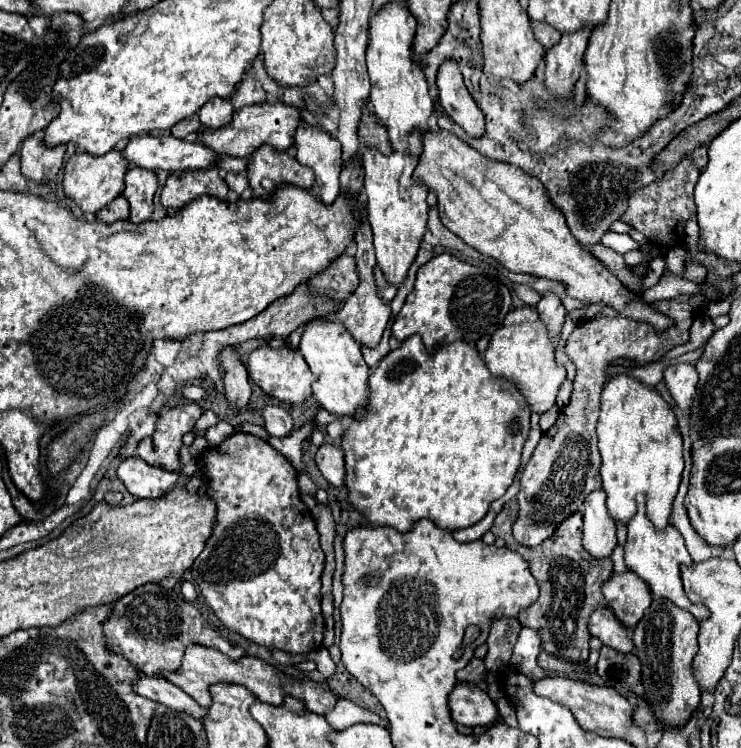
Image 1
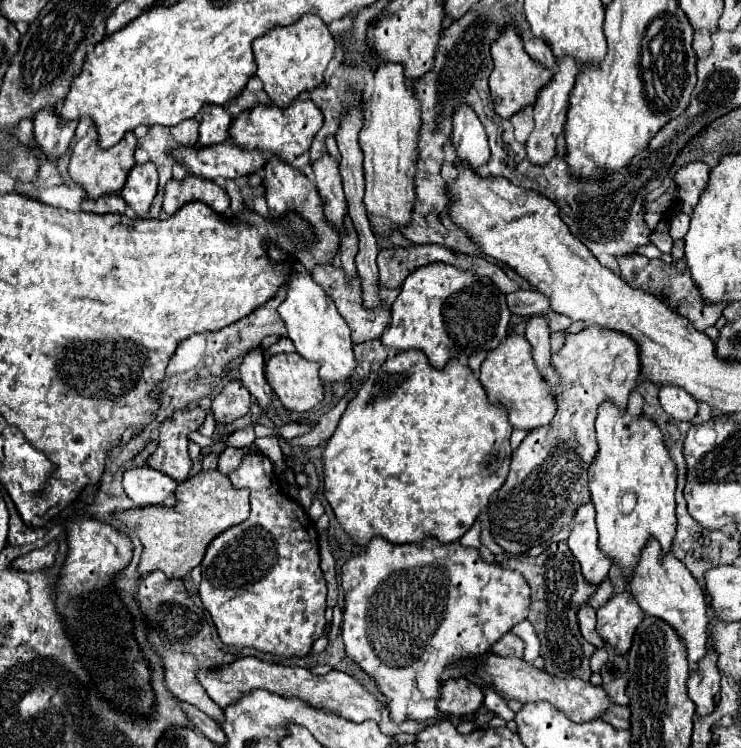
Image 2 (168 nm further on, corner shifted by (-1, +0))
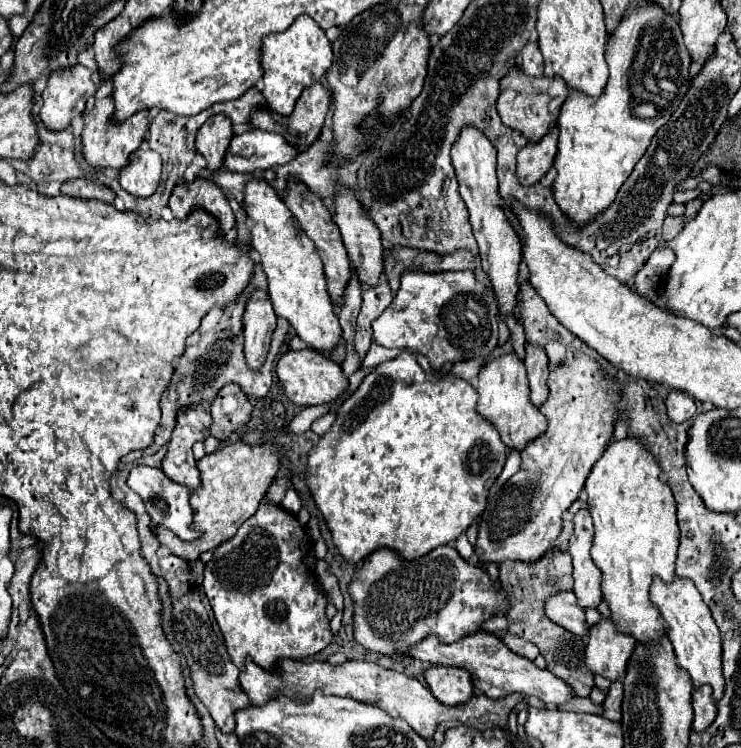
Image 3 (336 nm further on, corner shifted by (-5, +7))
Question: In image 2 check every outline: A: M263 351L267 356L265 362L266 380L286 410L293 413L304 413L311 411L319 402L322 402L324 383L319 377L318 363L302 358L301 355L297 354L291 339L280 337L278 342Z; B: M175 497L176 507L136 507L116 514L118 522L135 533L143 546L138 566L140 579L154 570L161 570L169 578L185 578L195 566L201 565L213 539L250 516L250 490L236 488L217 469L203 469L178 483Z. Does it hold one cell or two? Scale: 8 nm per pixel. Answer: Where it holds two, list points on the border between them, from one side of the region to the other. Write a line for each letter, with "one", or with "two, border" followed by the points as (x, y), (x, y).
A: two, border (294, 352), (274, 353), (267, 357)
B: one

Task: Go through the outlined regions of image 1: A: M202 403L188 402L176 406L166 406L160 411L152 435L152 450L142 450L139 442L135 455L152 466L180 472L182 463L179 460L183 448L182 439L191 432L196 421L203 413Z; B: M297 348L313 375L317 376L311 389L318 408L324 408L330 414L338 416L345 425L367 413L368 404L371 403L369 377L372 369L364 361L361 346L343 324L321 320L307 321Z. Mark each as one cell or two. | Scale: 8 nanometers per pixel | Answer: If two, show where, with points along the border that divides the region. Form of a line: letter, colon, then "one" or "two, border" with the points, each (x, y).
A: one
B: one

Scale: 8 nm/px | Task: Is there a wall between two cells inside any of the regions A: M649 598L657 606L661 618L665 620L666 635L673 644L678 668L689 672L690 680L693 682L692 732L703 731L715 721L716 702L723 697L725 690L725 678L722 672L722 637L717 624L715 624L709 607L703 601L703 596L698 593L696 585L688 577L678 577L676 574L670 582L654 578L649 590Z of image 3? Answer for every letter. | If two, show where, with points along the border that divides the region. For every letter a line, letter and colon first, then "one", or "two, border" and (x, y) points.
A: two, border (694, 688), (706, 683), (712, 689), (712, 699), (715, 702)

